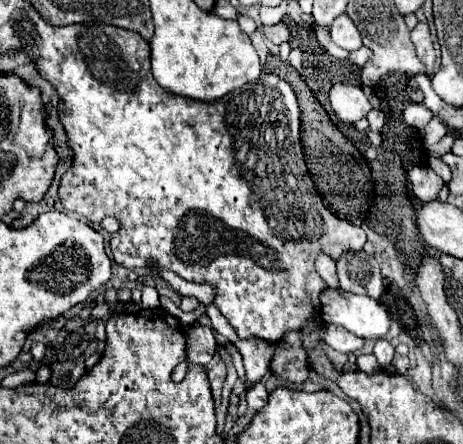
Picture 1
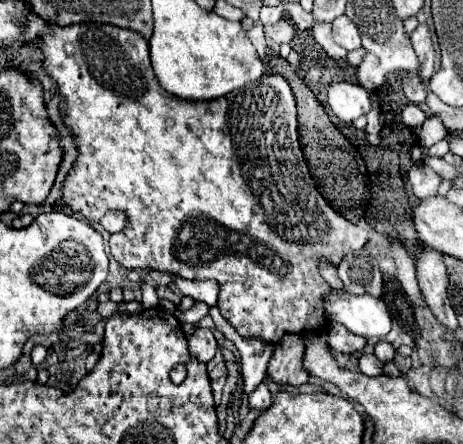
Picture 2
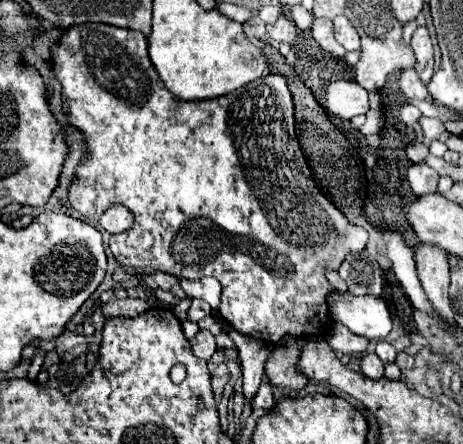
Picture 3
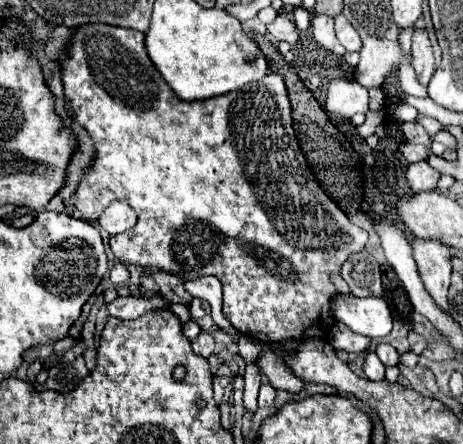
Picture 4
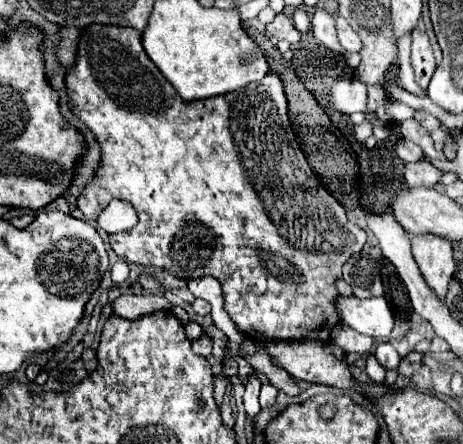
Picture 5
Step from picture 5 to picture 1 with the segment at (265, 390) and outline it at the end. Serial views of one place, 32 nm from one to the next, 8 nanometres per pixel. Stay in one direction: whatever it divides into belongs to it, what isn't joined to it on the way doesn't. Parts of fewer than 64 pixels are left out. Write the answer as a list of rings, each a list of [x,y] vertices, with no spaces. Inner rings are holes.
[[[256,384],[256,388],[248,390],[246,400],[248,400],[248,408],[252,408],[252,410],[264,408],[266,402],[268,402],[268,390],[266,390],[266,386],[264,384]]]

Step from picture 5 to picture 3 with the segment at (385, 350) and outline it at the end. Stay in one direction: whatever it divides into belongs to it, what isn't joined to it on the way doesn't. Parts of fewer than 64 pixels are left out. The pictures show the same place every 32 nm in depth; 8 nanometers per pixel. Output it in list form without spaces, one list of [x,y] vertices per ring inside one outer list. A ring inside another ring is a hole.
[[[378,342],[376,354],[378,354],[378,358],[380,358],[384,364],[392,364],[392,362],[396,360],[396,350],[394,350],[394,346],[388,344],[388,342]]]

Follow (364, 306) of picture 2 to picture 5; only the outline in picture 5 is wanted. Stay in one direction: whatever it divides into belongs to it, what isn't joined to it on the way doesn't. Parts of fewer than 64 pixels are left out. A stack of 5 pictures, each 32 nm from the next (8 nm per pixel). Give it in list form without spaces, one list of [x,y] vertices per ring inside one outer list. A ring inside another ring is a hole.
[[[340,296],[336,306],[338,306],[340,320],[360,334],[368,334],[380,340],[390,336],[394,328],[394,316],[384,298],[360,300],[356,296],[352,298]]]

